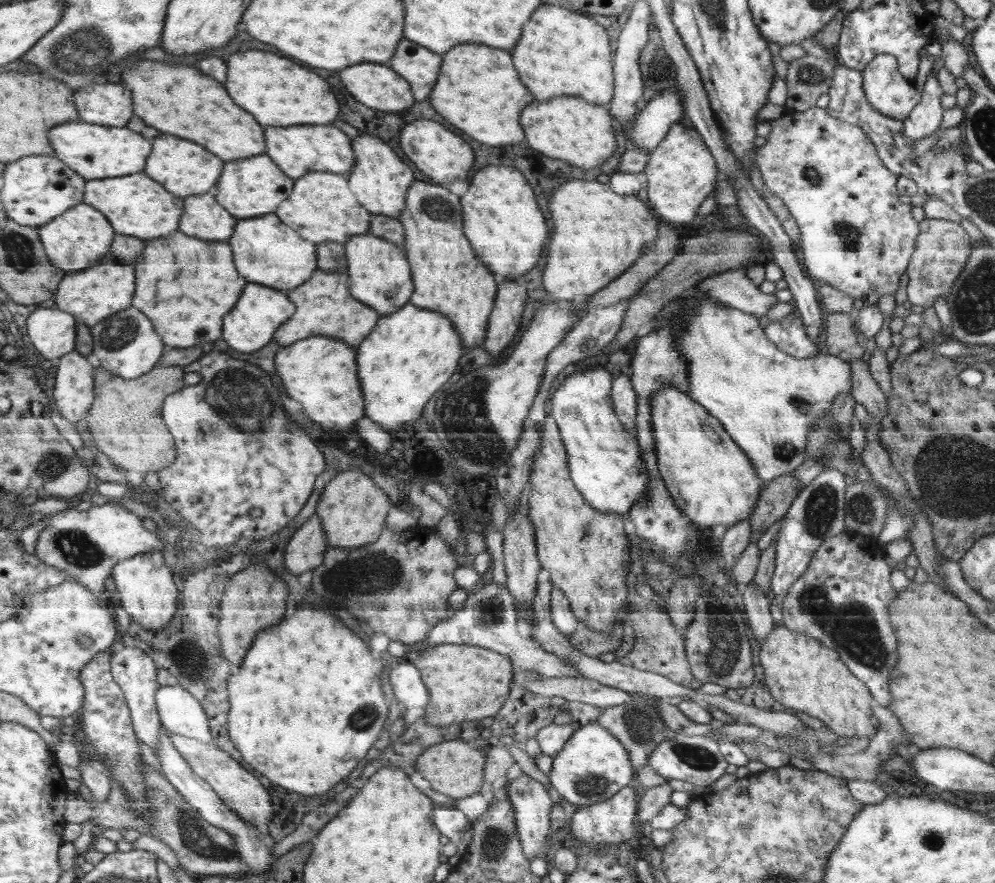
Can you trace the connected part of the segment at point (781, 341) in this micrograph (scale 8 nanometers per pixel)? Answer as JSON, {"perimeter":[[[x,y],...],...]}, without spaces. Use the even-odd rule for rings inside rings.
{"perimeter":[[[796,310],[779,322],[770,322],[765,330],[772,343],[796,358],[803,359],[817,354],[817,346],[806,336]]]}

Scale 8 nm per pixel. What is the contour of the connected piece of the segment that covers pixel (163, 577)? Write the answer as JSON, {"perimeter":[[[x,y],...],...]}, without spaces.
{"perimeter":[[[160,550],[144,552],[119,562],[113,570],[114,580],[119,590],[121,606],[131,618],[150,630],[168,626],[176,616],[180,596],[173,567],[167,563],[165,553]]]}

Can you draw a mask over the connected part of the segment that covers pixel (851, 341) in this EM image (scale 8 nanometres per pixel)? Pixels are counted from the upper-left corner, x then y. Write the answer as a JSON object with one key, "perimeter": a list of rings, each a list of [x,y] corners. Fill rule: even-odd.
{"perimeter":[[[834,312],[826,315],[824,332],[828,354],[846,362],[863,356],[863,348],[858,344],[857,334],[852,325],[853,319],[849,313]]]}

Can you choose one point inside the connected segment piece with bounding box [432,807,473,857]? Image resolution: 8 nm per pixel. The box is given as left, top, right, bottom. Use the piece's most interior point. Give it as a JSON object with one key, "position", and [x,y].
{"position":[450,822]}

